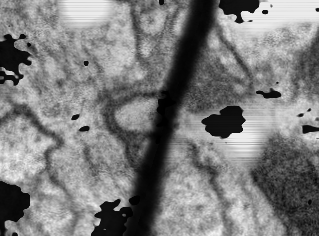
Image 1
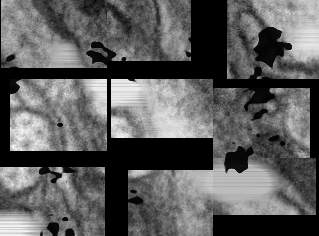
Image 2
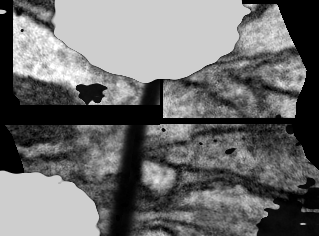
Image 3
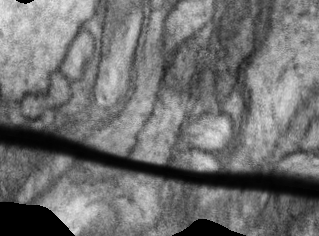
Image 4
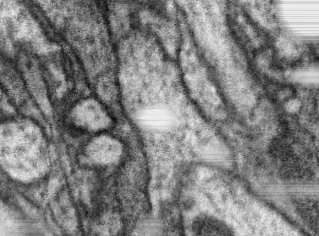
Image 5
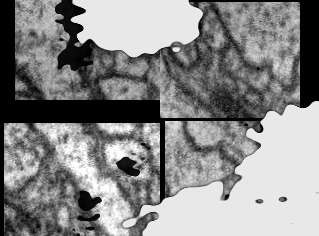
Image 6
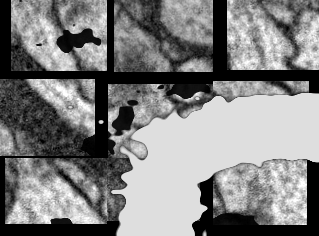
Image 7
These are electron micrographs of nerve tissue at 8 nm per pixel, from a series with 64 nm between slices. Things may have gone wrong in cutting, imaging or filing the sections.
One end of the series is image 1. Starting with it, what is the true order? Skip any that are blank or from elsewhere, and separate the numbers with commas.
1, 7, 6, 4, 2, 3, 5

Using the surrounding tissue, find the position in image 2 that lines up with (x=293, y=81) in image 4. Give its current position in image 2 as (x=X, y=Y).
(x=23, y=57)

